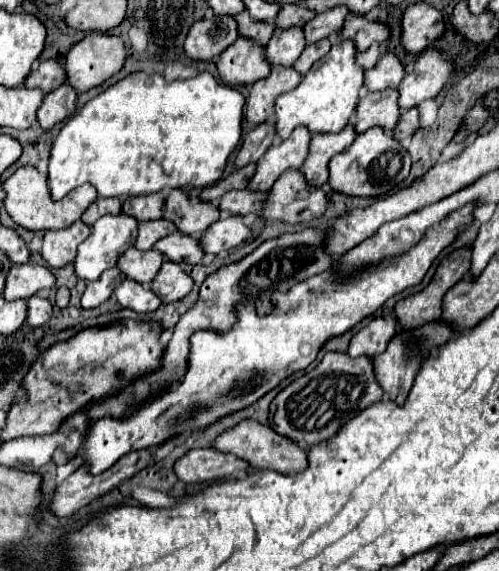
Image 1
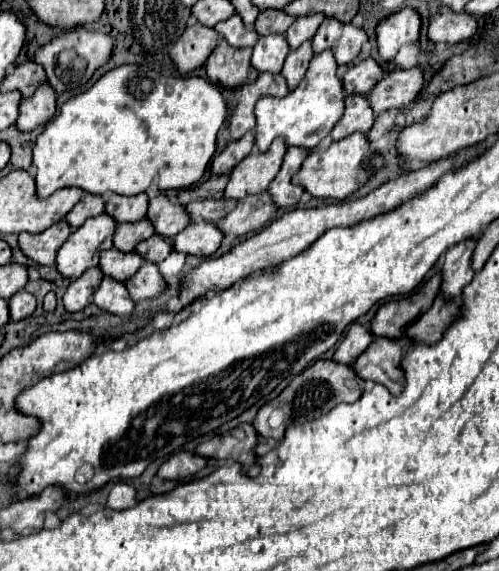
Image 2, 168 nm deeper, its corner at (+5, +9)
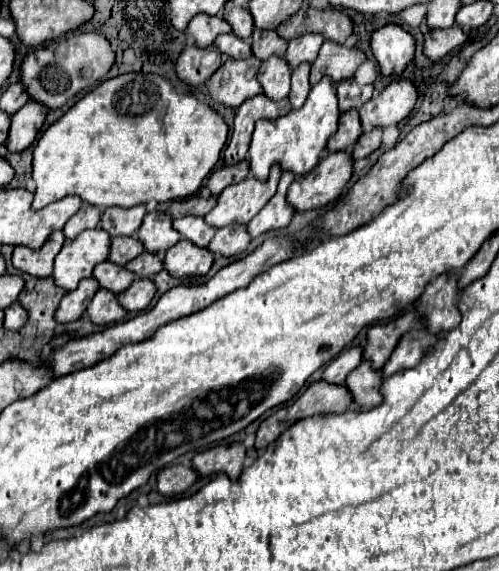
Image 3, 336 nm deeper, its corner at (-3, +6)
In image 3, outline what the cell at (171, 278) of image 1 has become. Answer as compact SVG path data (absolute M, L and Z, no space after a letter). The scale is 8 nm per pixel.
M144 277L144 279L134 279L134 283L118 295L118 301L128 311L144 311L150 307L154 295L156 295L154 281Z

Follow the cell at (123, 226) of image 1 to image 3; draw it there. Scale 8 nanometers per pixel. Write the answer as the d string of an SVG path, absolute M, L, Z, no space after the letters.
M102 227L86 229L72 241L66 241L62 251L54 261L54 281L56 285L72 291L78 287L80 279L92 277L98 263L106 261L110 253L110 235Z

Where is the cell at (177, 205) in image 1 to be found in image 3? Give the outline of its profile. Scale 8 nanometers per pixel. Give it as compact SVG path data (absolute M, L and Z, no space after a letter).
M162 211L148 213L136 235L144 243L144 249L154 253L164 253L180 241L178 231L172 227L172 217Z

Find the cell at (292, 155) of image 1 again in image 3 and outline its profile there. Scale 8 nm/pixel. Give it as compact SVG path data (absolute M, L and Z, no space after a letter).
M274 165L266 181L254 179L252 175L240 183L234 183L222 191L216 207L204 217L214 227L226 227L230 223L250 223L250 219L270 201L276 193L282 169Z

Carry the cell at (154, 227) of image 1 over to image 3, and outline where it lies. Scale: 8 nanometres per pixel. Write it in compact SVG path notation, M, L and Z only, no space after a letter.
M112 237L108 259L118 265L126 265L140 253L144 253L144 245L140 243L138 237Z

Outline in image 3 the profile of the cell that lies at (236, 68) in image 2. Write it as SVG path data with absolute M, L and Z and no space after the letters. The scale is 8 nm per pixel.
M246 59L246 61L230 61L230 65L226 67L226 63L210 77L208 81L208 89L210 89L210 95L218 101L218 103L224 103L228 107L240 107L248 97L254 97L258 93L262 93L262 87L260 83L256 81L256 69L258 69L258 61L254 59Z

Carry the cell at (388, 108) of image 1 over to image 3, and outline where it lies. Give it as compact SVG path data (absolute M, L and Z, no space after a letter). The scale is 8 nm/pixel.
M356 109L344 111L344 113L340 115L338 133L330 137L328 149L330 149L330 151L344 151L344 149L352 149L360 135L362 135L362 121L360 121L358 111L356 111Z

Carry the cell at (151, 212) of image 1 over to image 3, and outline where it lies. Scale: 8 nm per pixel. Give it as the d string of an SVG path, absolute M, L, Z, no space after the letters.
M138 205L138 207L106 207L100 219L100 225L112 235L134 235L140 229L140 223L146 215L146 205Z

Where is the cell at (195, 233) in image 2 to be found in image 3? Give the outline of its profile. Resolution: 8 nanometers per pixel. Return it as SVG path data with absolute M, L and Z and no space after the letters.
M182 239L174 247L170 247L164 255L164 265L174 277L182 275L206 275L212 267L214 253L206 251L206 247L198 247Z

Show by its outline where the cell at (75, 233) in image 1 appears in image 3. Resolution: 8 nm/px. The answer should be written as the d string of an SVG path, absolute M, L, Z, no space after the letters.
M54 231L42 249L14 247L12 263L16 269L30 273L34 277L48 277L54 271L54 259L60 253L66 237L62 231Z

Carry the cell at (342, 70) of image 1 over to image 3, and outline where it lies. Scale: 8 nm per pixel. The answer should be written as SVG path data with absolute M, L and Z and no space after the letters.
M326 75L316 85L312 85L310 95L300 109L292 109L288 115L278 119L260 119L256 123L248 151L248 161L254 177L266 179L274 163L280 163L282 171L292 171L296 175L312 171L318 165L328 139L338 131L338 119L340 119L340 109L338 109L336 89L330 77Z

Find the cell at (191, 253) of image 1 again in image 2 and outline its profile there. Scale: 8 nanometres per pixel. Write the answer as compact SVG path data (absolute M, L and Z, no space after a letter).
M154 234L154 236L150 236L148 240L140 242L140 244L134 248L134 252L140 254L144 260L150 260L150 262L158 264L158 262L162 262L162 260L172 252L172 244L170 244L168 240L164 240L162 236Z

